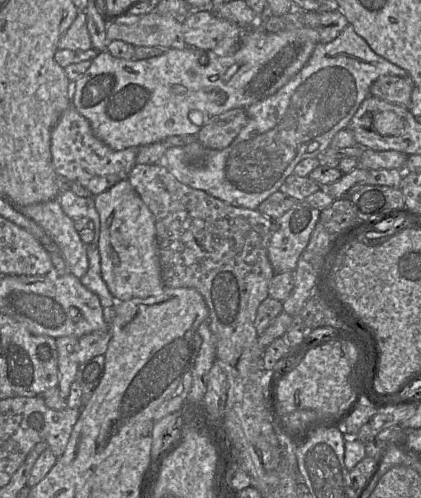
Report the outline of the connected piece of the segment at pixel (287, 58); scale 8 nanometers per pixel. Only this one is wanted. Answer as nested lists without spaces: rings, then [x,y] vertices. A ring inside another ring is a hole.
[[[261,26],[260,28],[244,29],[239,41],[236,42],[235,47],[216,47],[213,50],[202,50],[194,47],[188,47],[186,45],[176,45],[166,49],[164,53],[159,56],[143,60],[125,60],[115,58],[107,50],[103,50],[98,52],[96,57],[92,59],[91,65],[87,71],[77,80],[72,82],[71,104],[89,121],[94,135],[115,151],[124,150],[129,147],[142,147],[162,142],[166,138],[176,135],[197,135],[201,128],[205,126],[213,117],[234,108],[246,108],[275,94],[304,67],[317,44],[318,34],[312,29],[302,28],[297,30],[269,33],[263,29],[263,26]],[[173,85],[184,86],[185,92],[181,94],[175,93],[172,90]]]

